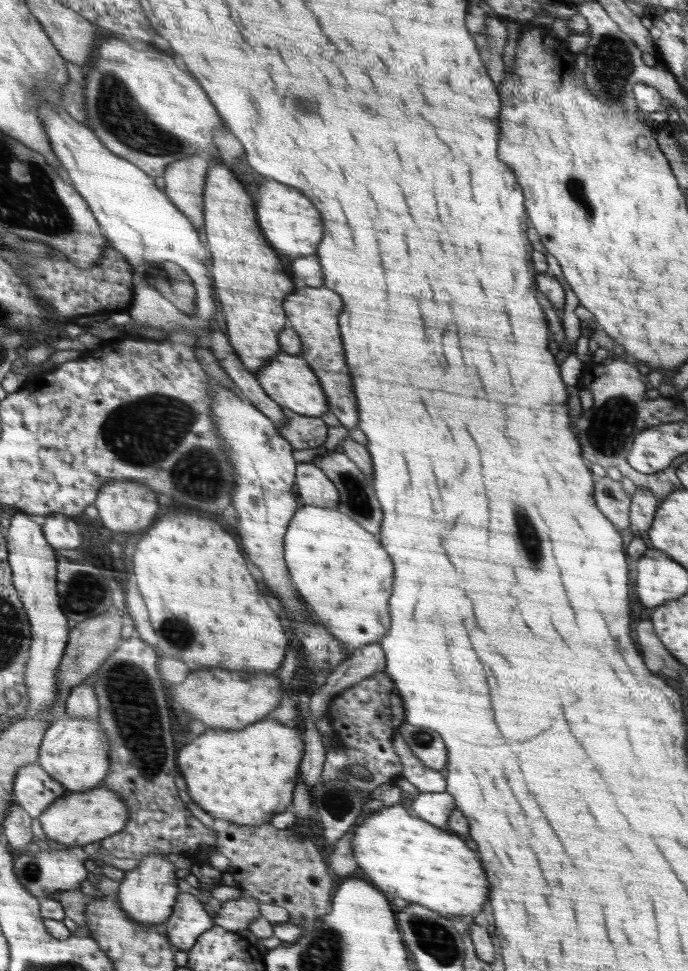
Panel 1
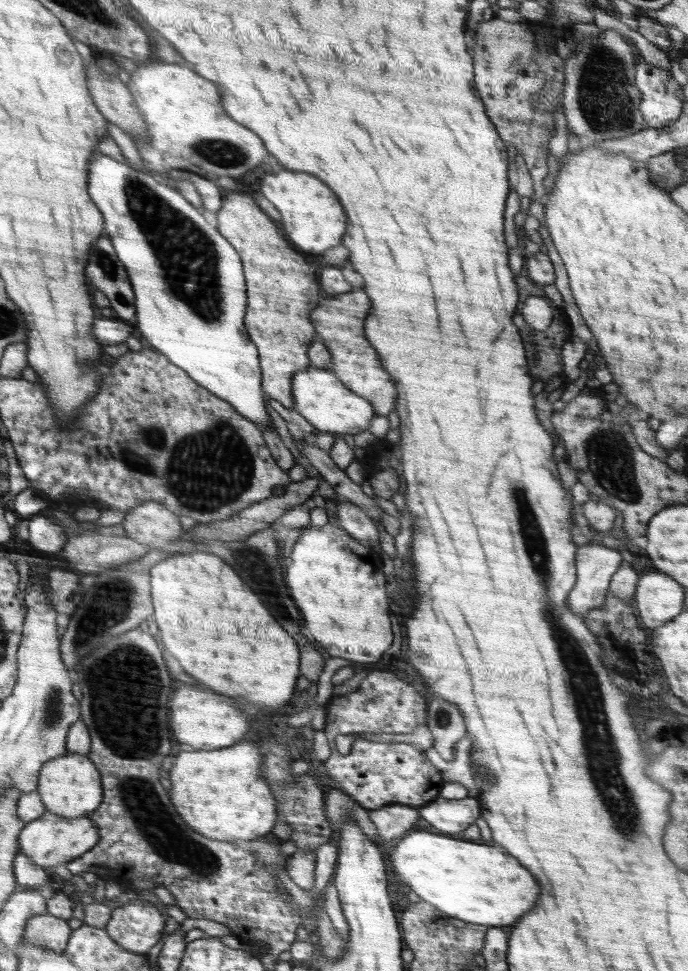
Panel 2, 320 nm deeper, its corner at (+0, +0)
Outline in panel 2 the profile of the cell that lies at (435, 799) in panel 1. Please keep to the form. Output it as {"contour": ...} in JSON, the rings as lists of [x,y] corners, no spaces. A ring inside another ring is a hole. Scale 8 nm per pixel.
{"contour":[[[467,796],[462,800],[446,800],[438,797],[438,800],[430,801],[430,804],[418,808],[422,822],[430,822],[436,830],[446,834],[456,834],[460,830],[466,830],[480,817],[480,800],[474,796]]]}

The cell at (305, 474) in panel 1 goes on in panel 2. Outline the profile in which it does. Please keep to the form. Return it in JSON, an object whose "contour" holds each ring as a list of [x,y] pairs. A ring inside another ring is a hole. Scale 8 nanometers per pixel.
{"contour":[[[337,495],[336,500],[338,501],[340,527],[356,537],[362,544],[369,544],[372,548],[380,550],[379,528],[374,520],[345,497]]]}

